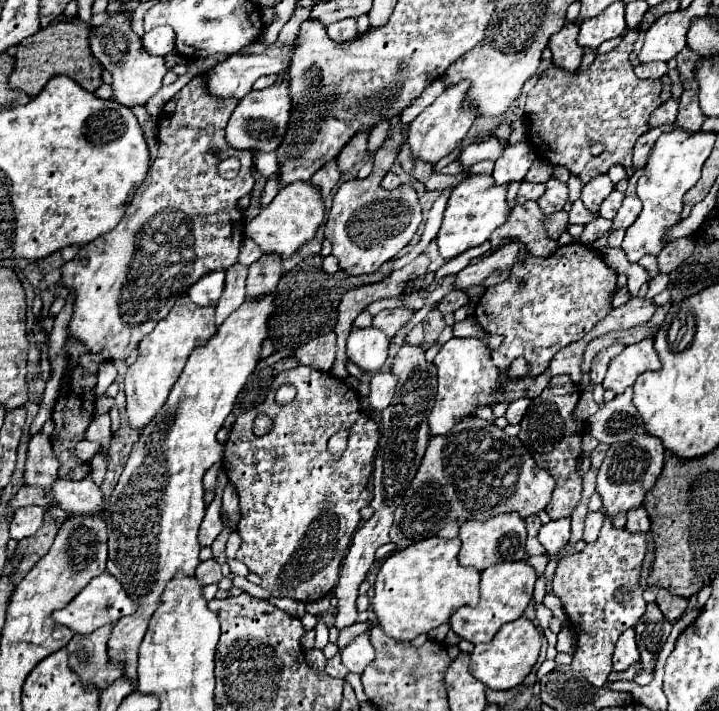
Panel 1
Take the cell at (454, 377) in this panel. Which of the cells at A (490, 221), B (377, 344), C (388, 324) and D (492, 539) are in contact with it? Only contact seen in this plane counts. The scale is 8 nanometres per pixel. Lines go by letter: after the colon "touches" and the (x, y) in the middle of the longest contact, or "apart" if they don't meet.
A: apart
B: apart
C: apart
D: apart

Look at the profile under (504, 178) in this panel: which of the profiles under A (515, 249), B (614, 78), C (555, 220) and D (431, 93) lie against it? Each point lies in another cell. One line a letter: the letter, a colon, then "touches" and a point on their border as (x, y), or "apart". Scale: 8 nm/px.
A: apart
B: touches (532, 146)
C: apart
D: apart

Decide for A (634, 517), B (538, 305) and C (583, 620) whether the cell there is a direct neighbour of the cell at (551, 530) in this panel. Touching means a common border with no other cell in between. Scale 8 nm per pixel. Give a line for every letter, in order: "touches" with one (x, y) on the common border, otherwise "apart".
A: apart
B: apart
C: touches (554, 574)

